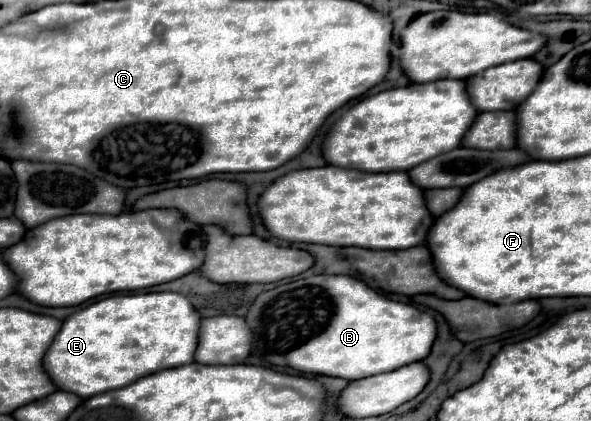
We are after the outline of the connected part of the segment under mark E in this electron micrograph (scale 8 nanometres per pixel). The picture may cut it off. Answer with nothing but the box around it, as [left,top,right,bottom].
[44,293,202,399]

